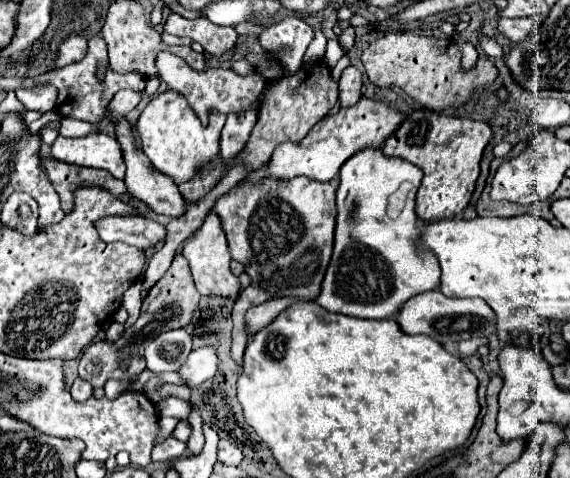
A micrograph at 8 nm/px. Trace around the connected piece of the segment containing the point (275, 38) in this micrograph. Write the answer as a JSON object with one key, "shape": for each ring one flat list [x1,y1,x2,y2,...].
{"shape":[[283,16,269,24,259,34,257,42,269,54,279,54,279,62,285,70,297,70,303,64,305,50,313,40,313,30,307,24,299,24,295,16]]}

